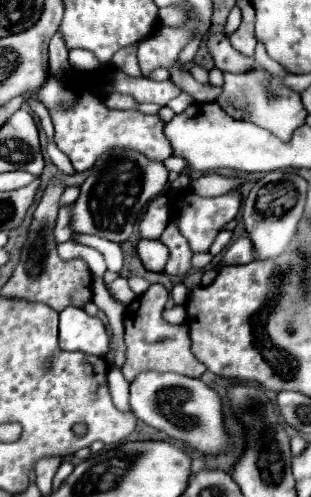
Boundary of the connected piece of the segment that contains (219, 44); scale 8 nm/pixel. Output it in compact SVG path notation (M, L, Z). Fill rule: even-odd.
M210 27L208 31L207 44L218 69L226 72L244 73L256 68L256 60L234 50L226 36L216 34L216 32L211 33Z

